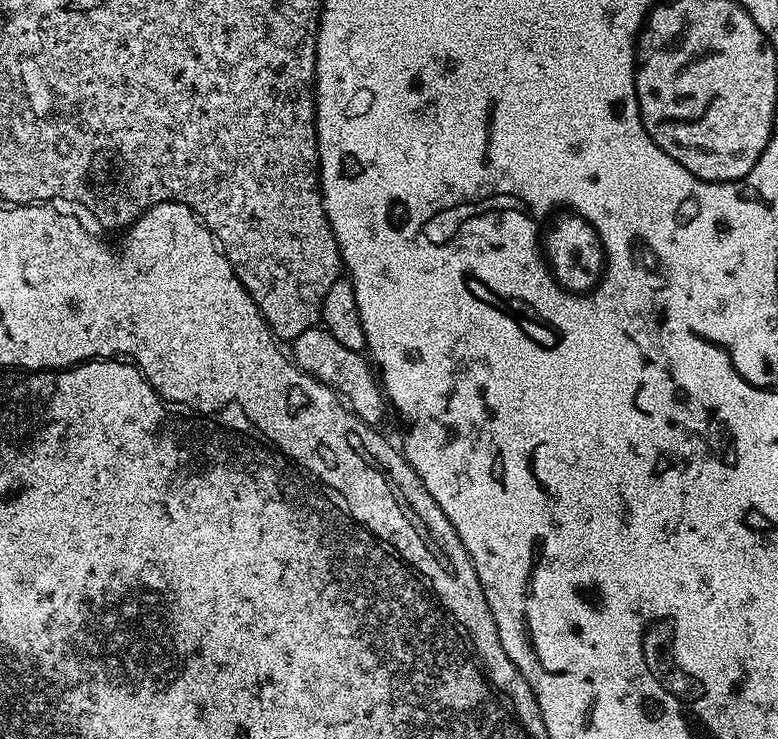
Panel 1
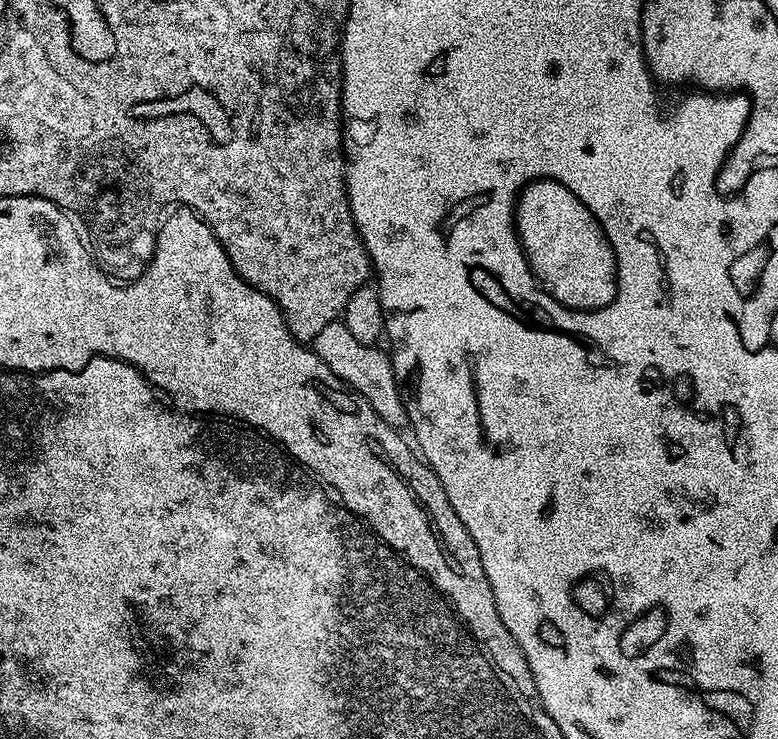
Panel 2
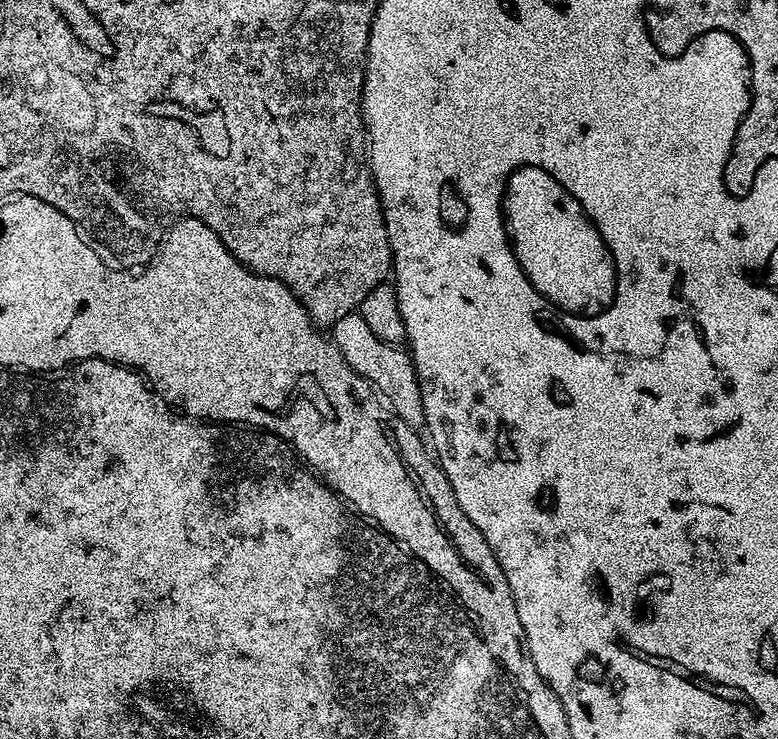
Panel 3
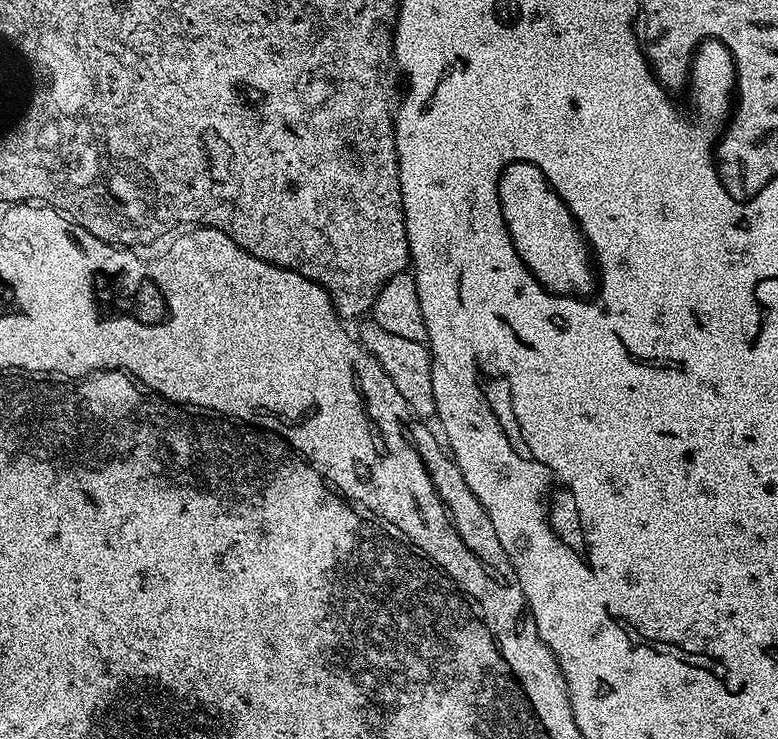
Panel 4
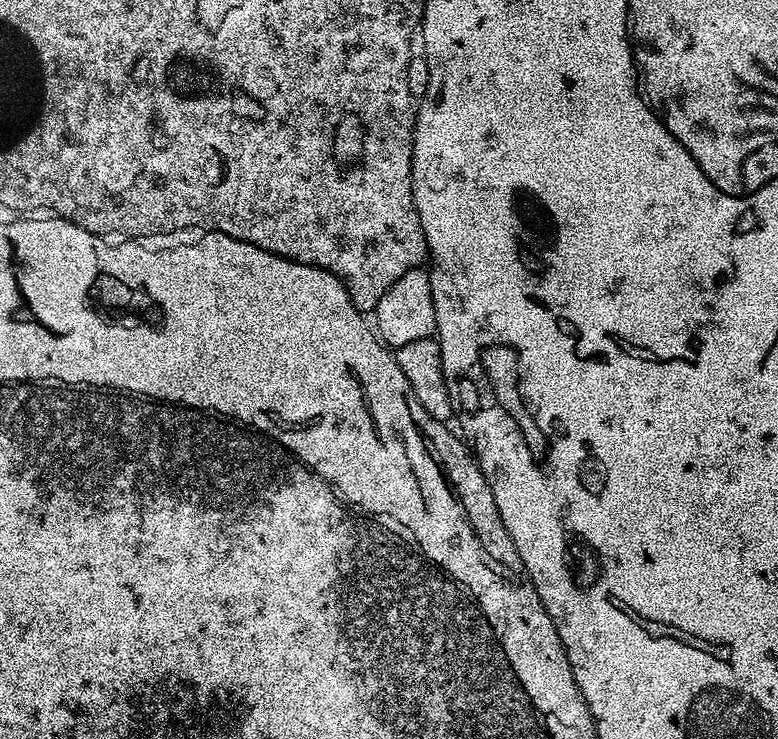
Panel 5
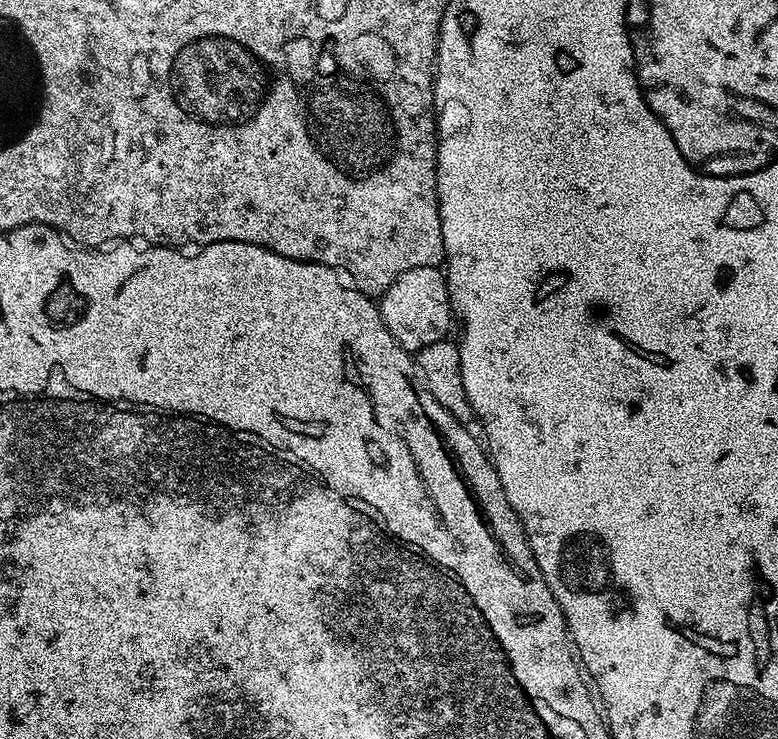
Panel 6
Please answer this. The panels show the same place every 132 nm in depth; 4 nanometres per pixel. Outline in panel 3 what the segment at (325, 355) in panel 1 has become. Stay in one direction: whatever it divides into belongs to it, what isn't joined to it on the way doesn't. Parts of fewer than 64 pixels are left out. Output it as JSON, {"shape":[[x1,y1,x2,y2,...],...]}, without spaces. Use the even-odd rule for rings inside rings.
{"shape":[[359,311,346,314,346,318,338,318,338,322,330,325,330,339,342,354,342,358,346,358,350,367,376,389,386,401,387,407,395,412,398,418,402,418,406,426,413,430,425,427,418,374,411,355,403,347,382,342,382,338,376,337,370,326,366,326,366,321,361,318]]}

